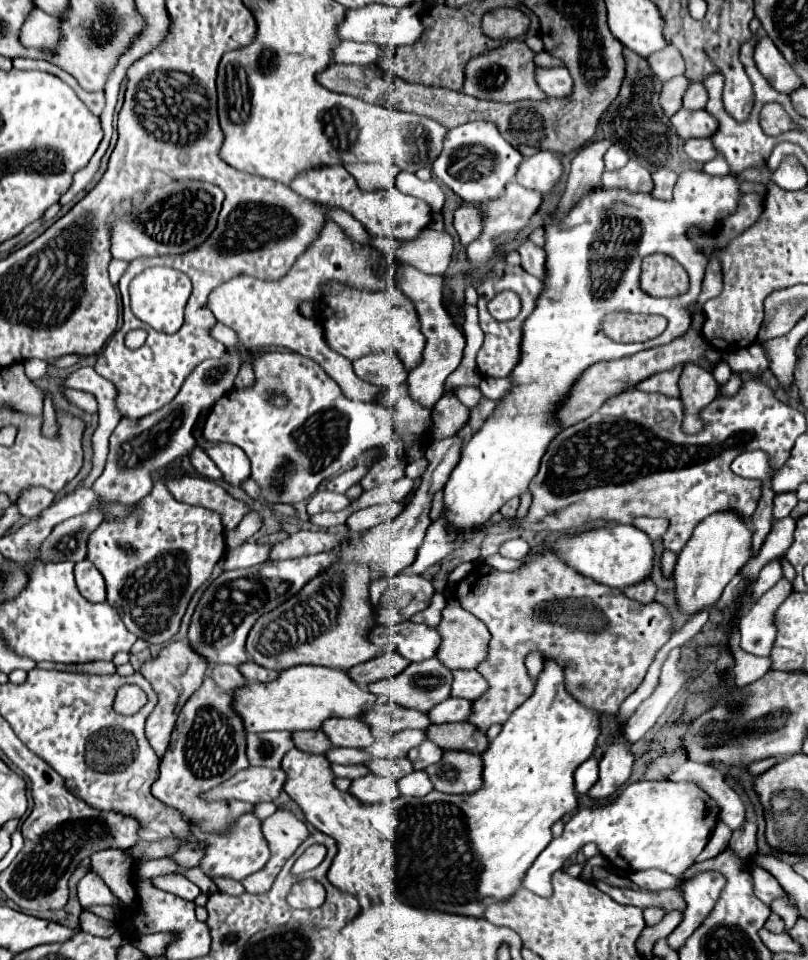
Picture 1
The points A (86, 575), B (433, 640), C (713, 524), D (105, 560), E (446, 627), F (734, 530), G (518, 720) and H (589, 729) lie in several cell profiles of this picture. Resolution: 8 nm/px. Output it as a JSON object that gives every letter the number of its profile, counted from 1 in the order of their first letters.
{"A":1,"B":2,"C":3,"D":4,"E":5,"F":3,"G":6,"H":6}

